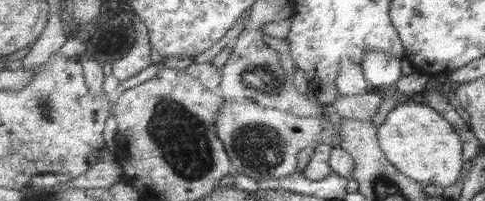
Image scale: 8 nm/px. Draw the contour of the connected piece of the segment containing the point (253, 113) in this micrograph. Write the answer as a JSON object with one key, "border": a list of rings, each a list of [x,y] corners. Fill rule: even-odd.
{"border":[[[226,99],[216,117],[216,127],[218,137],[225,143],[226,151],[233,160],[234,169],[256,182],[296,173],[298,153],[314,147],[324,131],[324,124],[316,117],[302,119],[274,108],[262,107],[252,99],[244,99],[242,103]]]}

